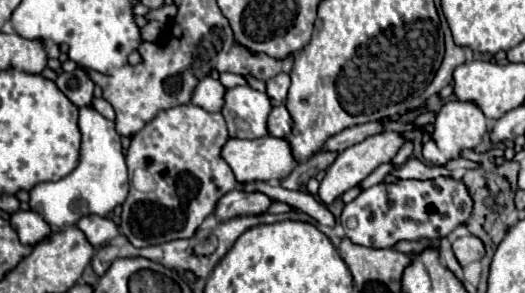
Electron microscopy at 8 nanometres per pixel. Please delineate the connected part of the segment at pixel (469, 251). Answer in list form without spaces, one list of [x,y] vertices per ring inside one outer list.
[[[464,236],[464,238],[454,240],[452,250],[454,250],[454,254],[462,266],[476,262],[476,260],[482,260],[486,254],[482,242],[478,242],[478,238],[474,238],[474,236]]]

